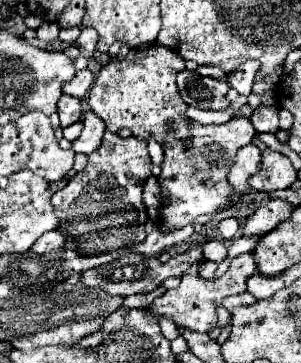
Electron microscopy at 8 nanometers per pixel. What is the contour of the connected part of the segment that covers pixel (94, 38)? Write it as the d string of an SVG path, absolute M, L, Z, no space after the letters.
M80 28L80 36L76 40L76 46L82 52L94 52L96 42L98 42L98 32L94 28Z

